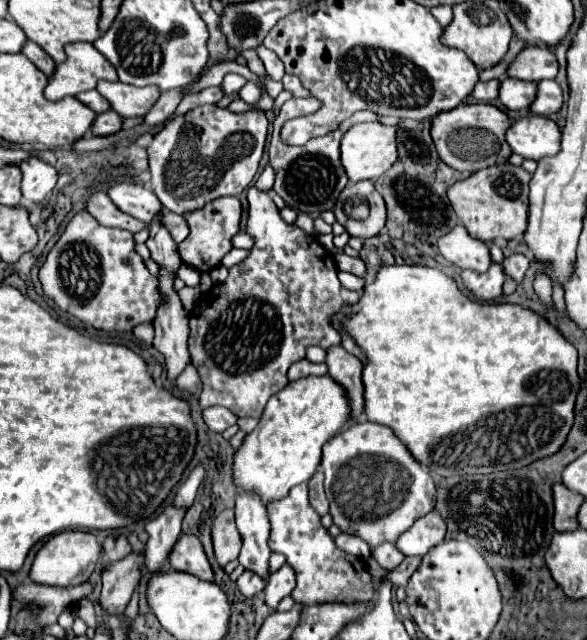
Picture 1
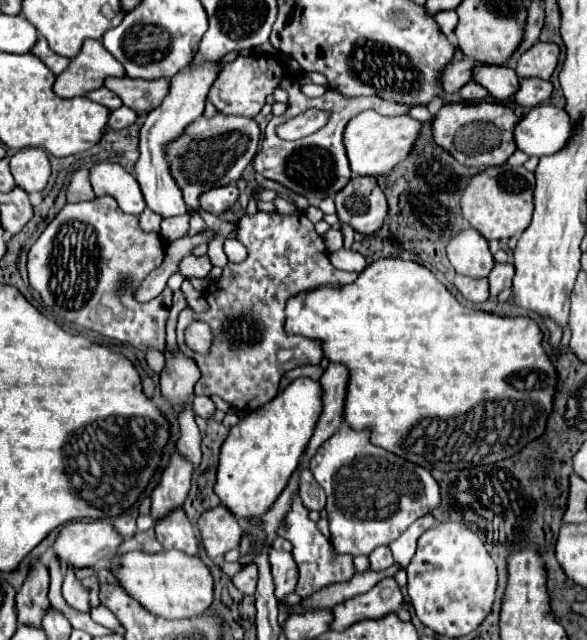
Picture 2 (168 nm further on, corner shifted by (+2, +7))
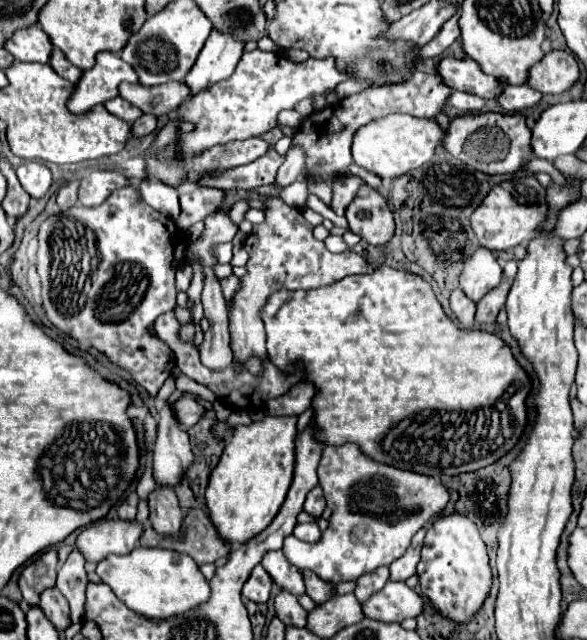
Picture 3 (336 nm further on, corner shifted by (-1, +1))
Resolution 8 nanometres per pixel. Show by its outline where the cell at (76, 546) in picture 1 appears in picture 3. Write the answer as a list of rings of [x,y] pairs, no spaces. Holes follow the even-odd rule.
[[[100,519],[86,529],[76,539],[76,547],[84,553],[88,561],[102,561],[106,555],[128,555],[140,541],[144,525],[124,519]]]

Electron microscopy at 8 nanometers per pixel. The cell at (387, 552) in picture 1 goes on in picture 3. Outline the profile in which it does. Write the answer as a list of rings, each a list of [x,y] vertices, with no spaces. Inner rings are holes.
[[[380,567],[378,571],[372,571],[372,573],[366,573],[362,575],[358,581],[356,581],[356,589],[354,589],[354,595],[358,601],[366,601],[370,599],[370,595],[374,591],[380,591],[384,587],[384,583],[388,581],[390,573],[388,573],[388,567]]]

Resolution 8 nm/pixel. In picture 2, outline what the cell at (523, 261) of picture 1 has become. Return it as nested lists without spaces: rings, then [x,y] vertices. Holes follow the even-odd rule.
[[[497,263],[491,273],[489,273],[489,285],[491,285],[491,299],[497,297],[497,293],[505,287],[511,287],[511,281],[513,281],[513,275],[515,275],[515,267],[513,263]]]

